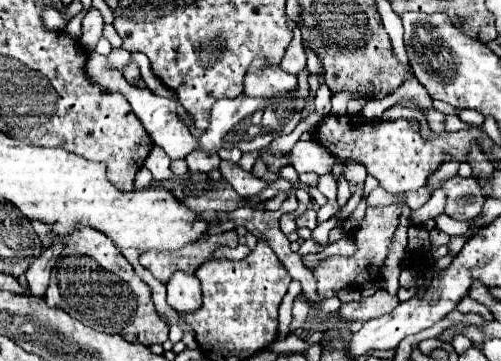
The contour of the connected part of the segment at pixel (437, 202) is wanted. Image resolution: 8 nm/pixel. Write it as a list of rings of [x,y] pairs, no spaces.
[[[436,190],[436,192],[432,194],[432,198],[430,198],[420,210],[416,210],[416,212],[412,212],[412,214],[408,216],[410,226],[420,226],[422,222],[426,222],[426,220],[430,220],[430,218],[436,218],[438,214],[444,212],[444,204],[446,204],[444,192],[442,192],[442,190]]]

